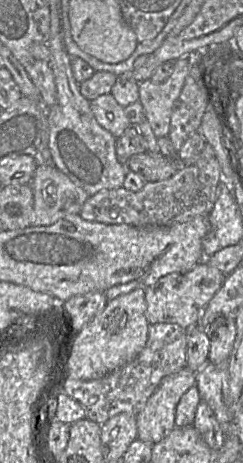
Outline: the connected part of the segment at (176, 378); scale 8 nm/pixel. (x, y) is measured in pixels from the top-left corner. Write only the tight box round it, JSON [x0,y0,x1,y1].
[136,367,196,445]

